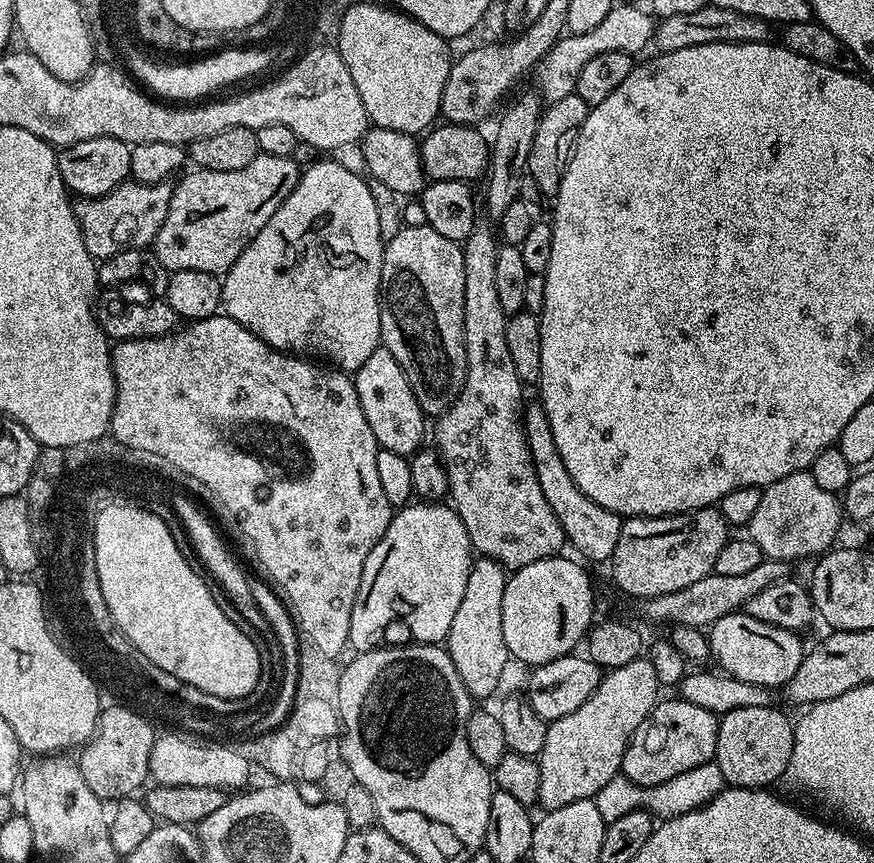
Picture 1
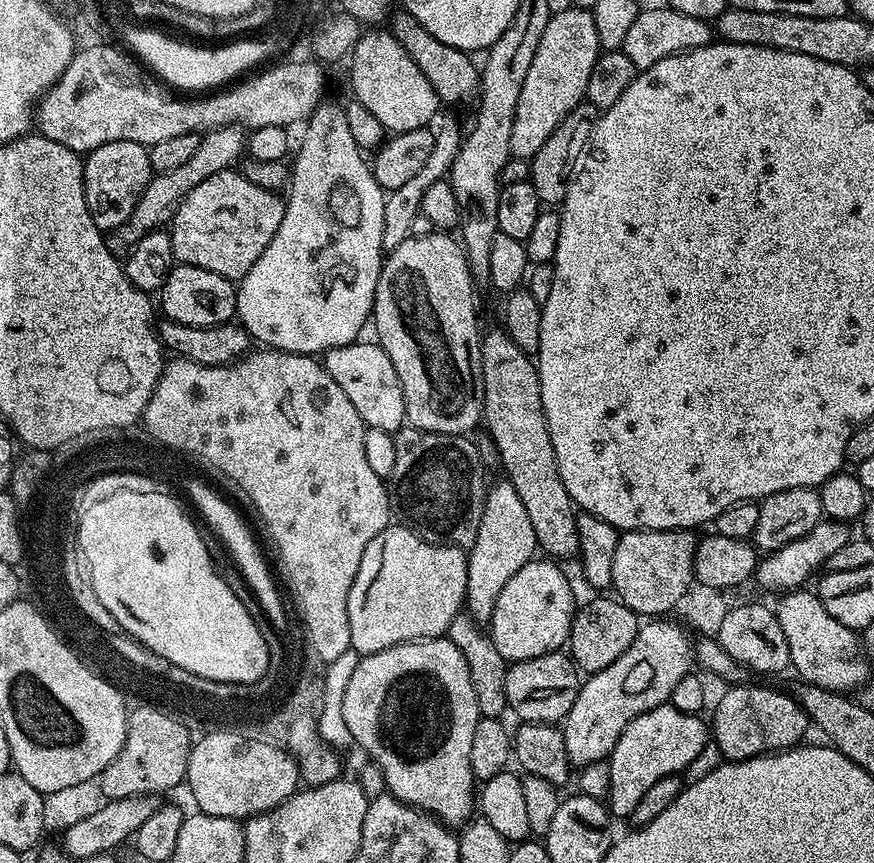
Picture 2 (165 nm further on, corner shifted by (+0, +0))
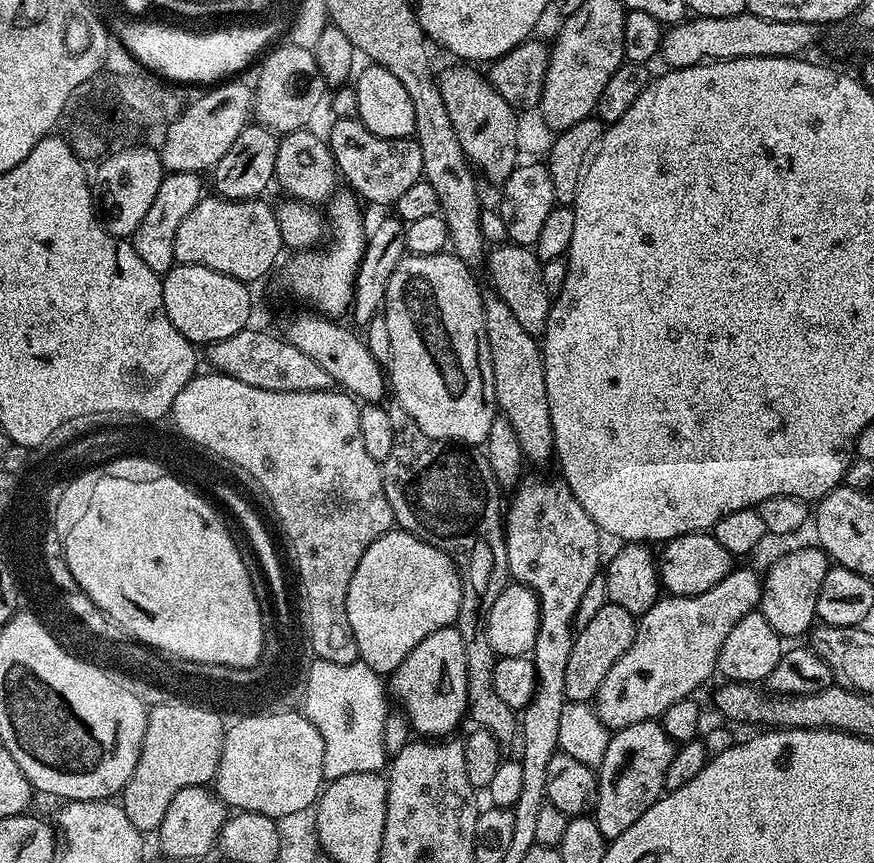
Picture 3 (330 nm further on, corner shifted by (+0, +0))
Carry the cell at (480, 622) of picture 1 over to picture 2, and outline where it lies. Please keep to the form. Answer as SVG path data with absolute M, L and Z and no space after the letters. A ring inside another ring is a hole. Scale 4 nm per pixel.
M500 478L496 485L487 489L484 497L482 522L478 522L478 538L474 546L467 549L468 569L466 570L466 611L482 626L487 625L494 614L498 594L502 594L506 582L522 570L537 555L538 545L534 525L518 499L518 493L507 478Z

